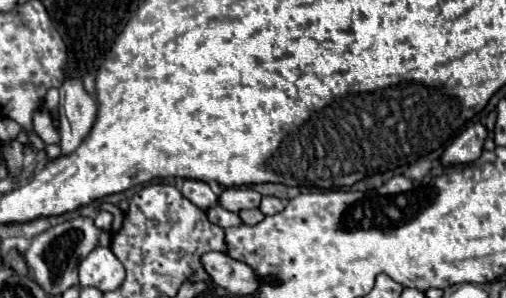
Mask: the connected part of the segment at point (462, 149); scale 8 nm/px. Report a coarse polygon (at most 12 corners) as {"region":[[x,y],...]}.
{"region":[[471,123],[445,149],[441,163],[473,163],[487,127]]}

